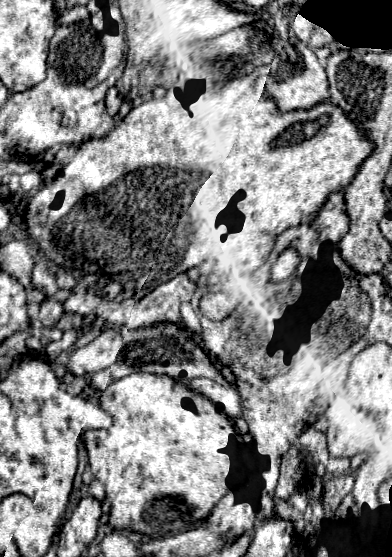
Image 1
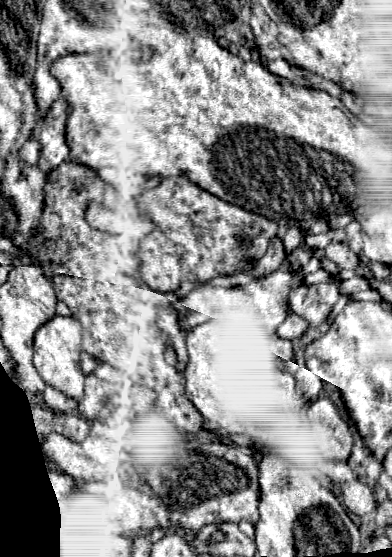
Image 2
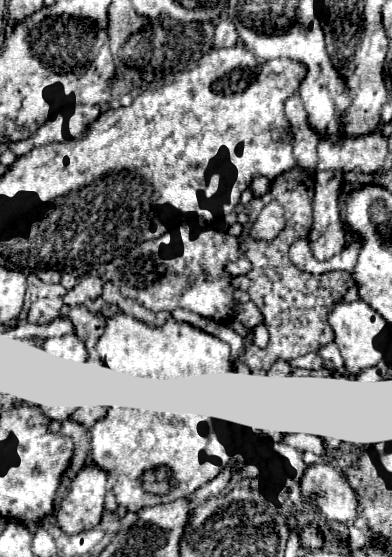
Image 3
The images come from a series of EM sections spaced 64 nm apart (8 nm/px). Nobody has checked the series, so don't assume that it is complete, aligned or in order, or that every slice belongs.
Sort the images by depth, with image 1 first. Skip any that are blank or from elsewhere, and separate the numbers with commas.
1, 2, 3

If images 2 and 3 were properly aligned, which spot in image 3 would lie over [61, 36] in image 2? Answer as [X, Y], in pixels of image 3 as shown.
[300, 33]

